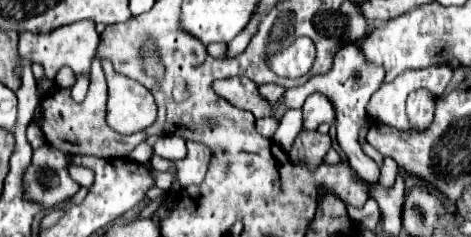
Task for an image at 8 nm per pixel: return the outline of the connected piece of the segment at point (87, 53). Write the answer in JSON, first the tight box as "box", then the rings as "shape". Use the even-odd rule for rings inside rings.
{"box":[18,20,100,80],"shape":[[[80,20],[72,22],[68,26],[60,26],[46,34],[34,34],[34,32],[20,32],[20,44],[18,52],[22,58],[28,58],[32,62],[38,62],[44,66],[44,72],[50,80],[58,74],[62,66],[70,66],[74,74],[90,74],[92,60],[96,58],[100,46],[100,34],[96,32],[96,24],[92,20]]]}

